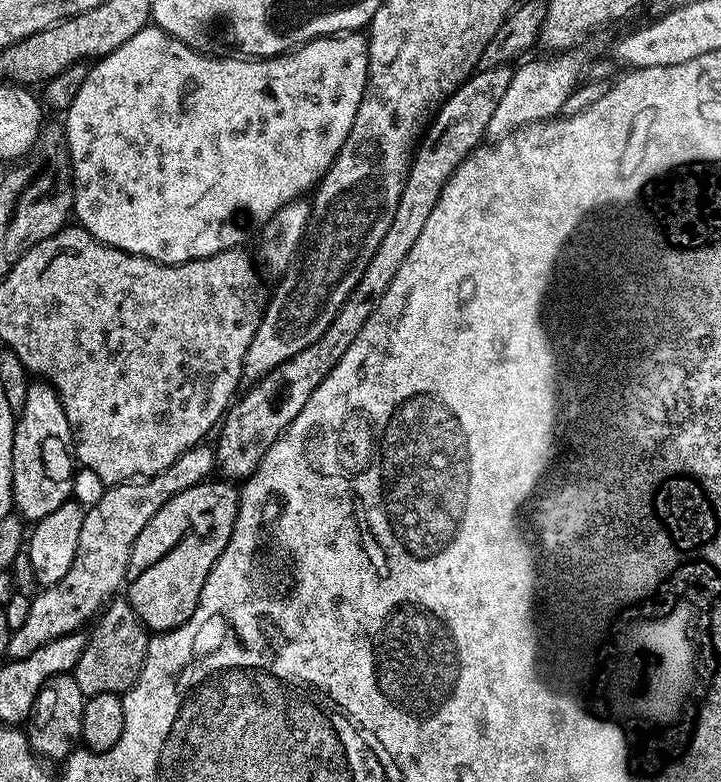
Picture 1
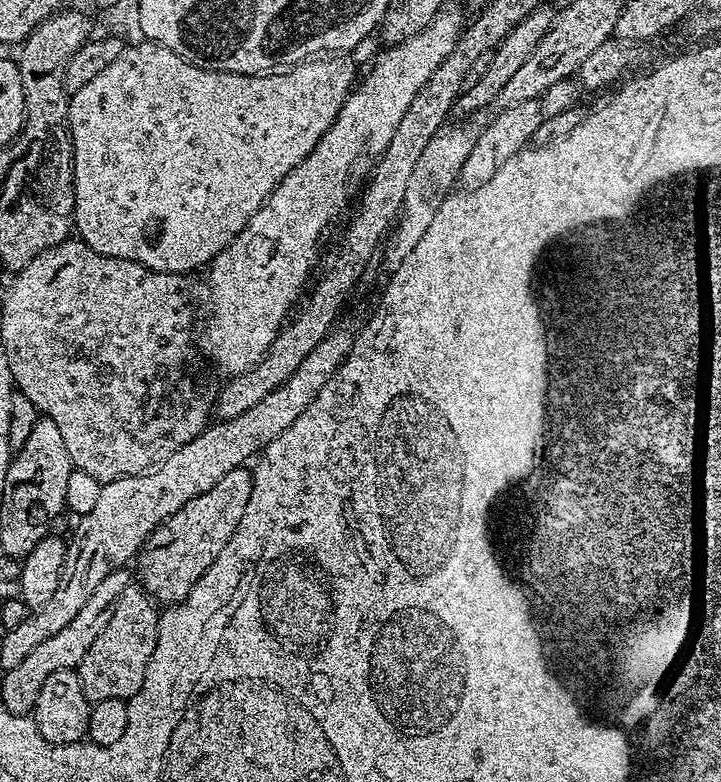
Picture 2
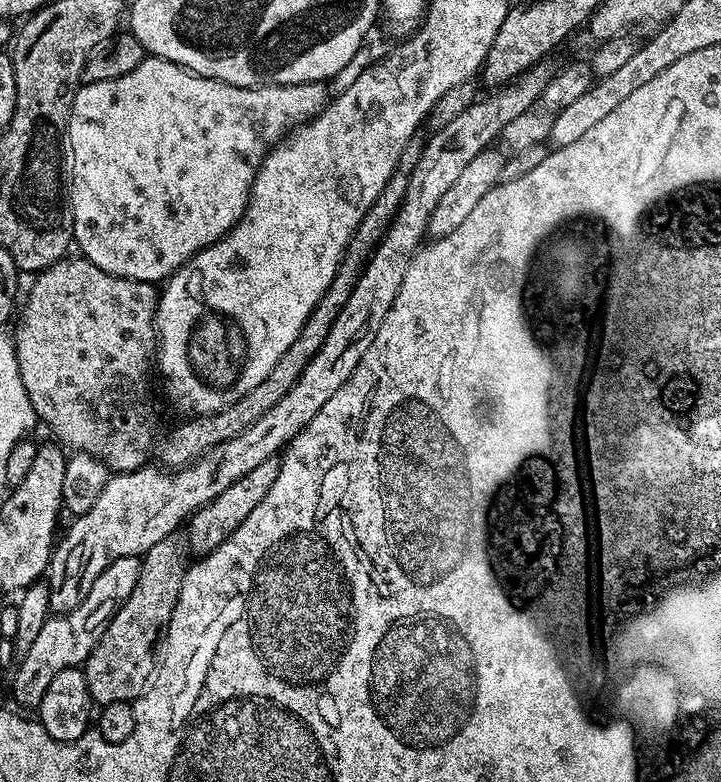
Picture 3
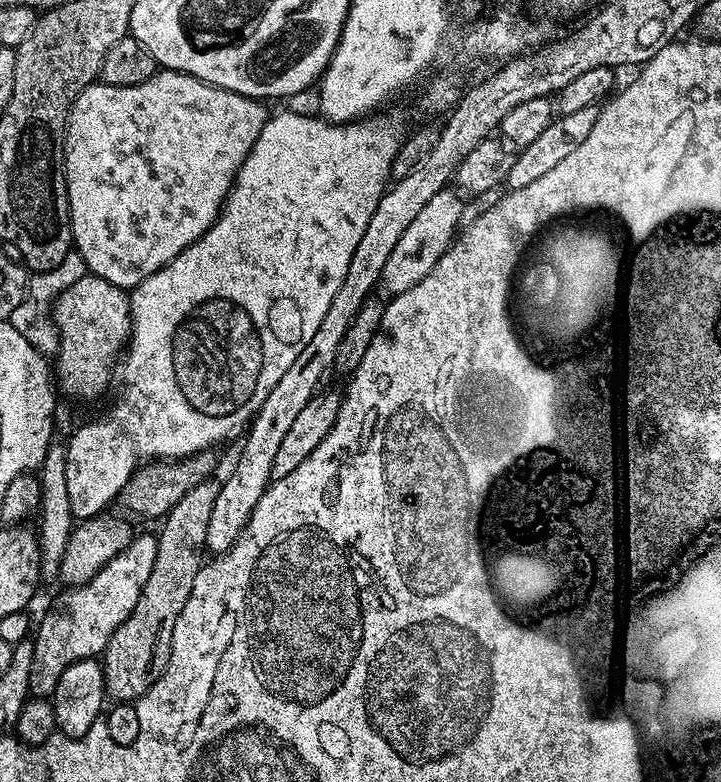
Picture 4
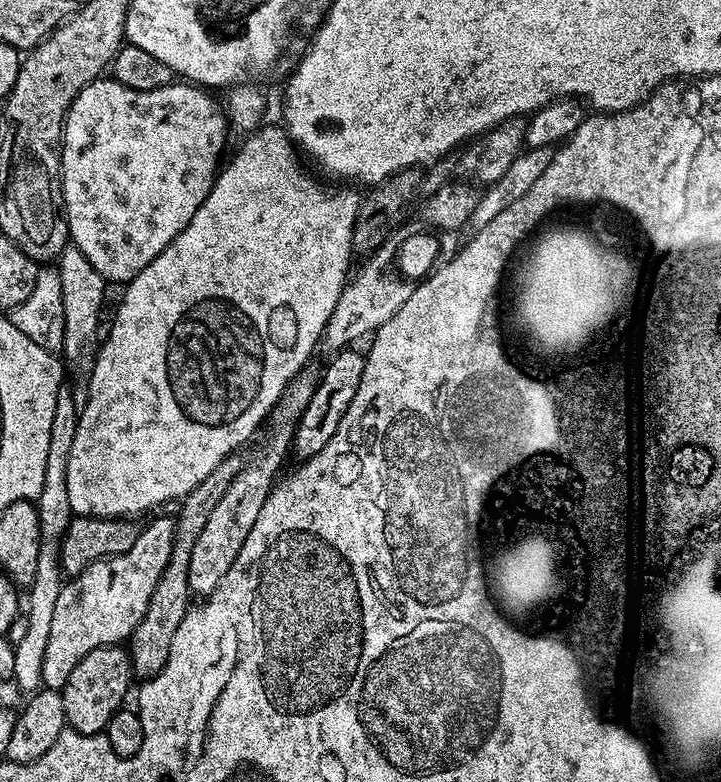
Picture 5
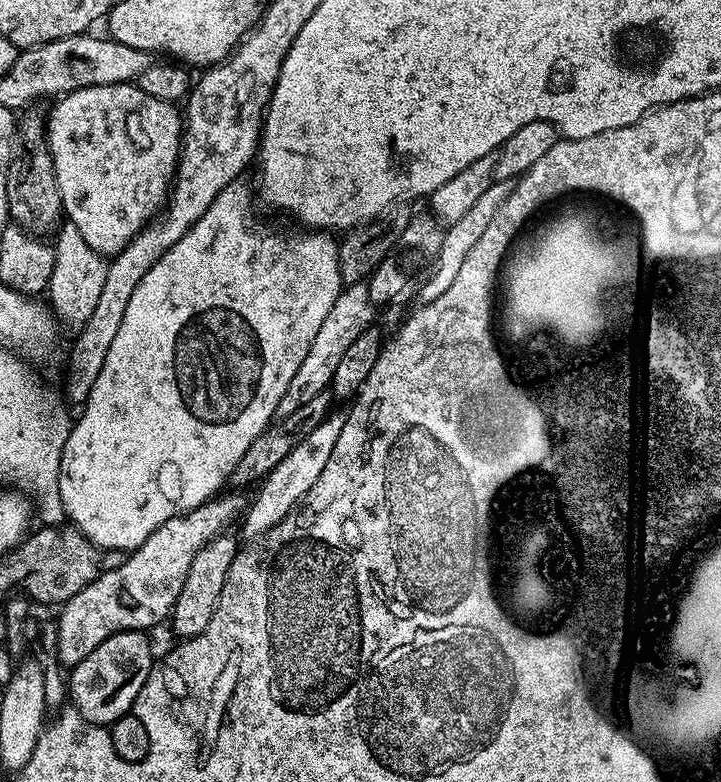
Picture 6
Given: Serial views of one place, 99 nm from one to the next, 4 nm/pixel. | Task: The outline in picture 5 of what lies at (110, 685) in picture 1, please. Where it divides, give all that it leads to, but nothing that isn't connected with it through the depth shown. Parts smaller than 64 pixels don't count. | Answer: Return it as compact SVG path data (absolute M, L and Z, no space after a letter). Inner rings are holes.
M240 454L227 456L222 462L218 462L218 466L214 466L214 470L210 470L210 474L206 474L206 478L188 496L179 501L180 513L175 513L174 516L176 533L170 550L170 562L162 578L158 580L158 586L150 598L150 606L142 622L138 622L126 644L128 659L132 661L132 670L137 677L151 678L159 674L162 666L166 666L166 658L170 658L170 642L174 642L174 630L178 630L182 618L186 618L186 614L190 611L188 600L191 599L192 591L188 575L194 542L198 542L198 534L202 534L206 521L210 519L210 510L218 506L218 501L222 499L222 494L226 494L230 482L234 482L234 478L238 478L238 474L243 472L245 463L245 457L240 457Z

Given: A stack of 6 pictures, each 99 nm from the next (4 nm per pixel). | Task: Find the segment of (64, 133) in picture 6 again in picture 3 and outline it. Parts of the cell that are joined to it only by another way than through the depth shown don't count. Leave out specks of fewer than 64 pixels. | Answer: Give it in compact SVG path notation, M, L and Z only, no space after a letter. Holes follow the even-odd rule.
M145 55L144 60L130 70L130 74L122 74L106 82L93 84L81 83L76 90L72 103L72 113L68 119L66 133L66 152L72 155L72 200L70 196L70 215L72 218L72 238L75 247L80 247L79 255L83 259L94 262L98 270L106 270L106 274L114 274L131 280L141 280L147 284L163 282L175 274L196 252L206 246L218 242L228 235L230 229L239 222L248 205L248 195L252 192L252 183L258 174L264 157L288 135L289 132L313 120L324 111L329 103L327 83L318 84L275 84L274 86L258 86L243 88L227 84L214 78L200 76L188 68L178 66L160 56Z

